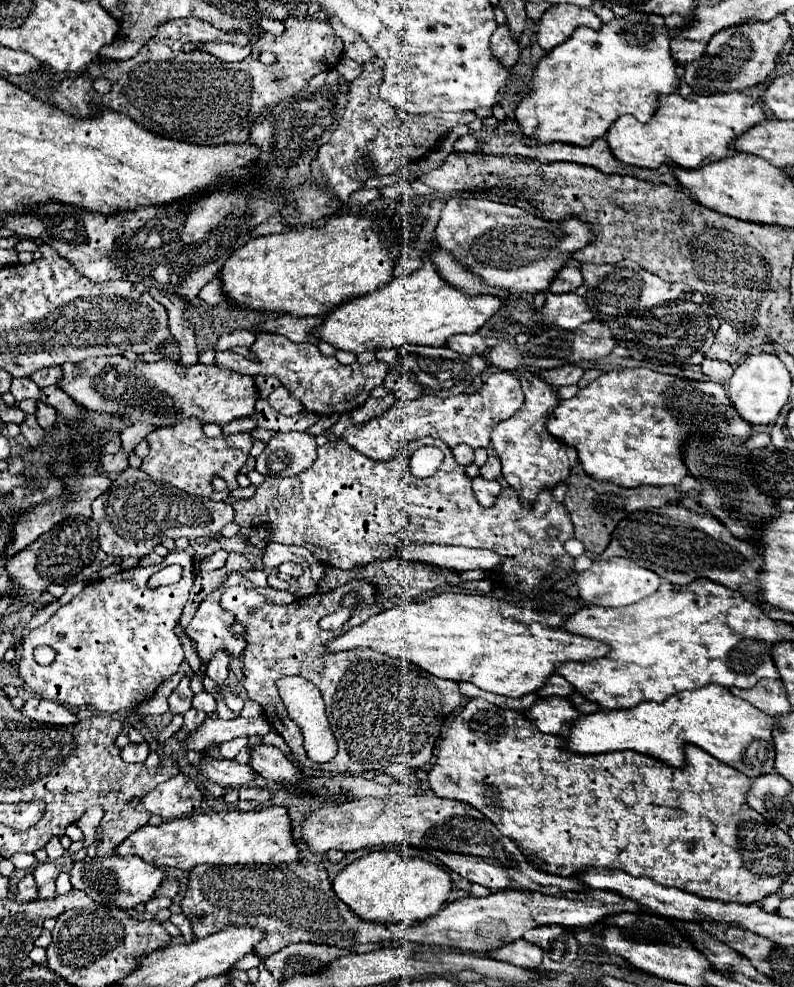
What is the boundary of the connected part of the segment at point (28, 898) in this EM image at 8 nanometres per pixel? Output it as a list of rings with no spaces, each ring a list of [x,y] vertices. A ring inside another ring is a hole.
[[[24,874],[16,886],[14,900],[16,902],[32,902],[36,898],[38,898],[38,886],[36,886],[32,874]]]

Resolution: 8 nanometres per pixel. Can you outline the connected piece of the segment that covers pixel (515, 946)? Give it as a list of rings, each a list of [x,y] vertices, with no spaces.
[[[516,940],[508,946],[502,946],[500,950],[490,952],[490,956],[496,960],[512,962],[514,966],[520,966],[526,970],[536,970],[540,968],[540,962],[542,962],[540,946],[532,946],[530,942],[524,942],[524,940]]]

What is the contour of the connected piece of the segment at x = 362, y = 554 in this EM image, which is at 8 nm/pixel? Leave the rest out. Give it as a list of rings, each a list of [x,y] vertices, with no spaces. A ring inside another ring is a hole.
[[[420,438],[420,440],[414,440],[410,442],[394,460],[390,462],[376,462],[376,460],[370,460],[370,458],[364,458],[362,454],[358,454],[354,448],[350,448],[346,442],[338,442],[338,444],[332,444],[332,442],[326,442],[322,448],[318,448],[318,458],[316,462],[304,470],[302,474],[298,476],[292,476],[292,478],[280,478],[280,476],[268,476],[264,480],[264,484],[260,484],[256,488],[256,494],[248,500],[236,500],[234,502],[234,510],[236,510],[236,516],[234,516],[234,522],[238,522],[240,526],[260,526],[260,524],[272,524],[272,536],[270,540],[274,542],[282,542],[282,544],[298,544],[298,546],[304,546],[308,548],[312,554],[316,554],[316,558],[320,562],[324,562],[326,566],[334,566],[334,568],[340,568],[340,570],[352,570],[356,564],[368,564],[368,562],[374,562],[374,560],[386,560],[390,558],[390,552],[396,548],[396,546],[402,546],[402,542],[440,542],[440,544],[456,544],[456,546],[468,546],[468,548],[488,548],[496,554],[500,554],[500,568],[494,570],[492,574],[496,578],[490,578],[490,580],[496,580],[500,584],[496,584],[498,588],[508,588],[508,590],[518,590],[518,592],[524,592],[524,594],[530,594],[530,592],[536,592],[536,590],[550,590],[558,580],[566,578],[568,574],[574,572],[574,558],[564,550],[564,542],[574,538],[572,534],[572,520],[568,518],[568,510],[564,508],[562,502],[556,502],[552,490],[542,490],[538,494],[538,498],[534,500],[534,504],[530,506],[522,506],[522,502],[516,498],[516,490],[512,488],[506,488],[502,490],[498,496],[496,496],[496,504],[490,506],[490,508],[484,508],[476,502],[476,496],[474,496],[474,490],[472,490],[472,480],[468,478],[466,474],[466,468],[464,466],[458,466],[458,462],[452,458],[452,450],[436,440],[436,438]],[[426,444],[432,444],[432,446],[438,446],[442,452],[444,452],[444,462],[442,466],[438,468],[438,472],[426,480],[412,480],[410,474],[408,474],[408,462],[410,462],[410,454],[418,448],[418,446],[426,446]],[[550,528],[556,528],[558,530],[558,536],[548,536],[548,530]]]

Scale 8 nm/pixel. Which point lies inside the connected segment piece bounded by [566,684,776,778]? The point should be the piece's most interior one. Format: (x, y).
(731, 730)

